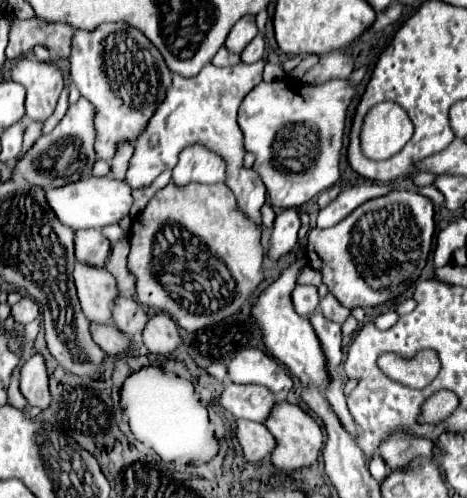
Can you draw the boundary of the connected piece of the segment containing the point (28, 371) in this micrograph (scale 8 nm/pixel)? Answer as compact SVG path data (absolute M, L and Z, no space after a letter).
M33 354L21 368L21 392L27 398L29 406L47 408L51 404L49 392L49 374L43 354Z

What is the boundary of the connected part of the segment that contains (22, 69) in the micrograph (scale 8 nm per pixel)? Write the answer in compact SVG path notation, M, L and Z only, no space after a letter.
M35 56L15 60L11 66L11 80L23 84L27 90L27 118L41 122L53 114L59 94L65 86L61 68L51 60L41 62Z

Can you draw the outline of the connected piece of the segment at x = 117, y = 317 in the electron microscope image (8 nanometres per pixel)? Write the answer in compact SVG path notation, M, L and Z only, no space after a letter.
M121 296L121 300L117 300L115 304L113 322L121 332L127 332L129 336L139 336L149 322L149 314L137 300Z

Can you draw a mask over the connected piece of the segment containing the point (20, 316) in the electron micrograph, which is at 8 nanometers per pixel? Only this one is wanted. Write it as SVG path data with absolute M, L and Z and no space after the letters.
M29 296L11 306L11 316L17 324L29 324L31 320L37 318L37 314L39 314L39 304Z

